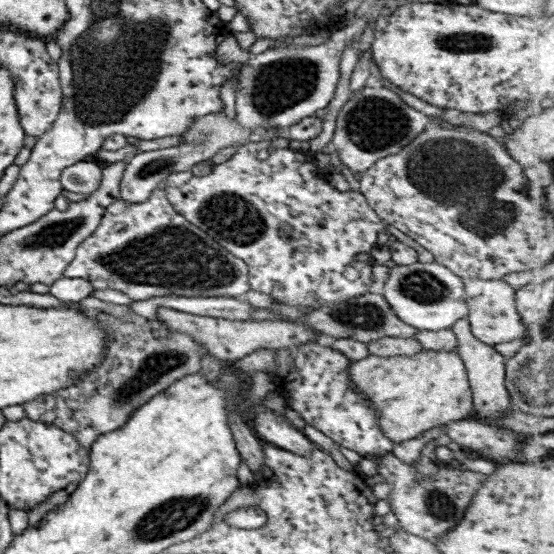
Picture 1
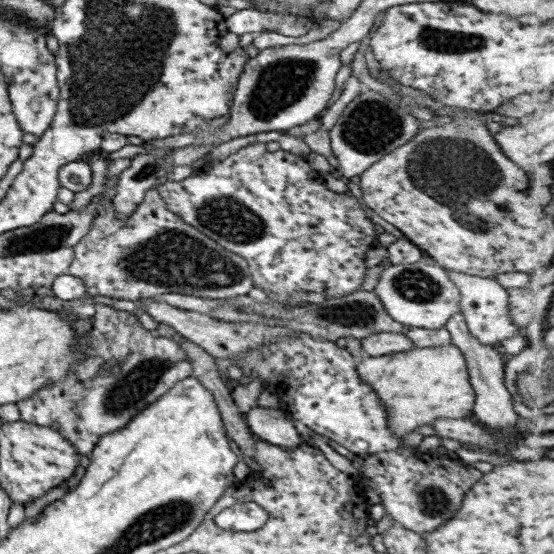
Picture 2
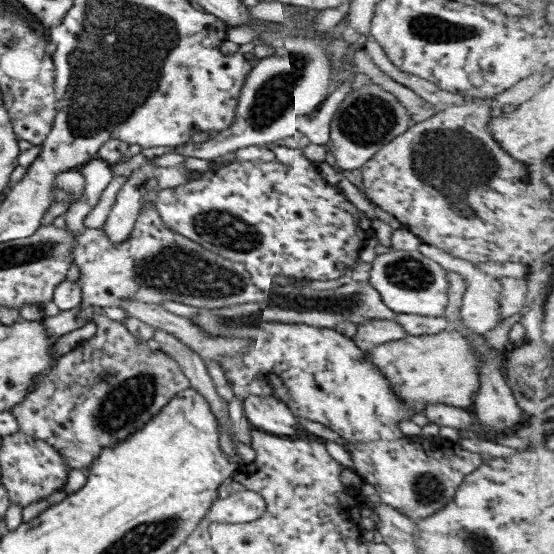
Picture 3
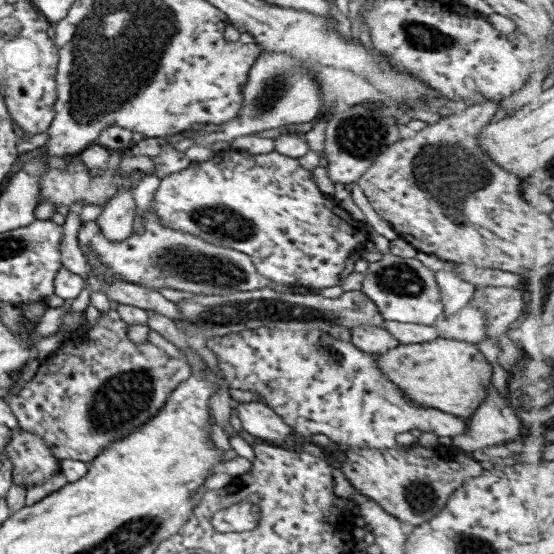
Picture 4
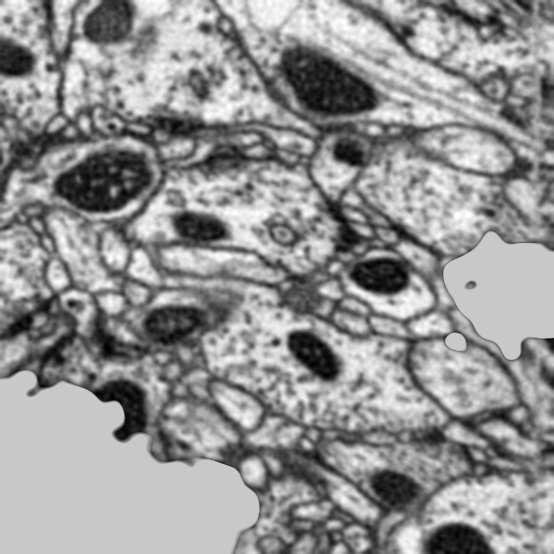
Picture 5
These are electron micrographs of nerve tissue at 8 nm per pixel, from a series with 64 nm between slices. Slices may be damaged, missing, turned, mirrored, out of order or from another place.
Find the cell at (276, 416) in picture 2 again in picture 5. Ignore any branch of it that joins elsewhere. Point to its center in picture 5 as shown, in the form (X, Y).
(247, 413)

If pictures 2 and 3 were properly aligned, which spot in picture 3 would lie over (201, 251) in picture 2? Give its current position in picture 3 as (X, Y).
(200, 261)

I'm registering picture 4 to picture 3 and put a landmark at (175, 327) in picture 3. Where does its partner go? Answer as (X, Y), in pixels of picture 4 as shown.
(176, 317)

